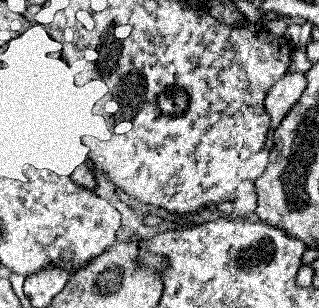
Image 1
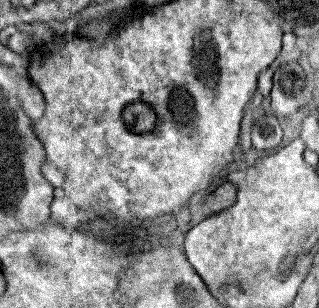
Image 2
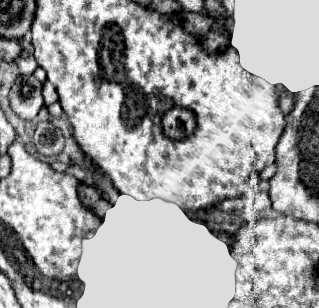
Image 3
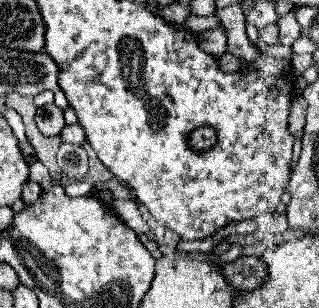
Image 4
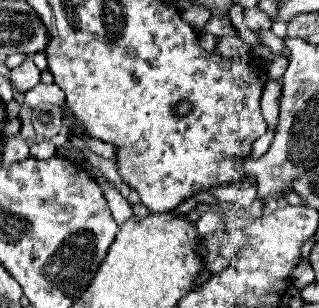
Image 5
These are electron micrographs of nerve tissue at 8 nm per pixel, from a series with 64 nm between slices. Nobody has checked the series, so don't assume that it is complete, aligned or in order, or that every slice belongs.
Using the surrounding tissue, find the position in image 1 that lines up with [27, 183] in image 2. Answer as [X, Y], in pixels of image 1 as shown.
[280, 176]

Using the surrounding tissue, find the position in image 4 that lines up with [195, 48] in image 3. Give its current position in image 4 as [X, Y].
[213, 63]

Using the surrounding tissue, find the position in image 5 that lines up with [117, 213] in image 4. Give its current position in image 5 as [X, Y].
[84, 176]

